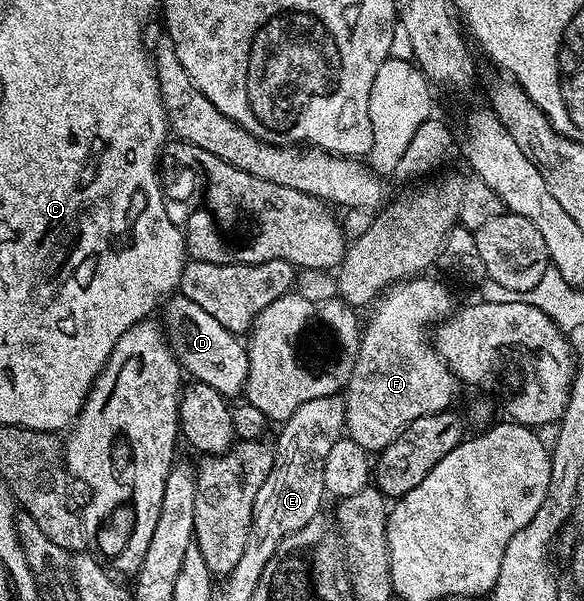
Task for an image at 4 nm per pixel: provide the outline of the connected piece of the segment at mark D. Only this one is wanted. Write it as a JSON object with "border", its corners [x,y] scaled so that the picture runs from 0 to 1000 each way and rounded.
{"border":[[[298,489],[281,501],[279,521],[283,519],[283,539],[279,532],[279,546],[286,554],[288,571],[293,574],[296,587],[301,589],[303,599],[310,604],[312,614],[318,621],[324,619],[332,634],[339,639],[353,639],[361,642],[361,649],[375,649],[375,656],[387,662],[401,662],[399,659],[413,659],[420,651],[420,637],[426,627],[426,582],[418,571],[413,572],[401,554],[390,552],[382,542],[375,542],[375,536],[368,536],[368,529],[361,529],[361,522],[354,522],[354,516],[348,516],[348,509],[334,509],[334,502],[327,502],[327,496],[308,489]]]}

